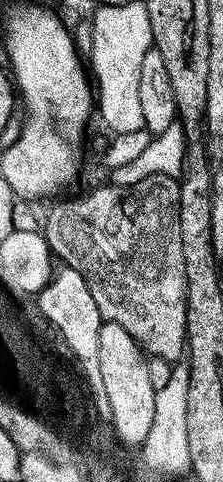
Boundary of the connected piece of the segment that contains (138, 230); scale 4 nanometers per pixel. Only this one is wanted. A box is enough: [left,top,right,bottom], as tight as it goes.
[41,173,187,365]

